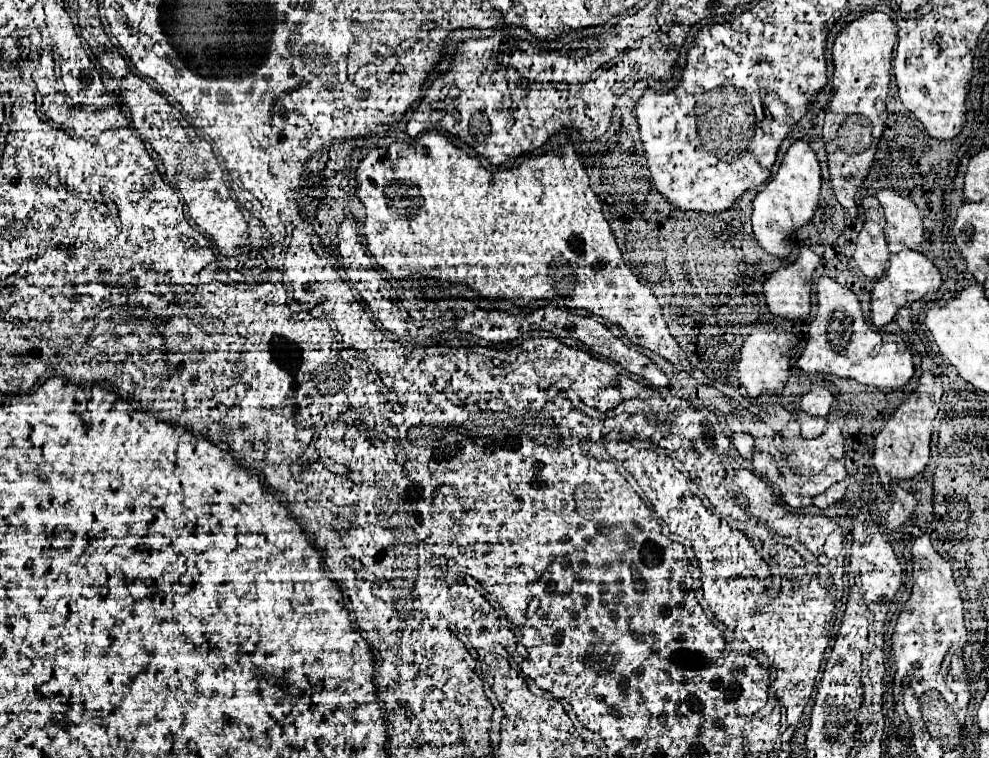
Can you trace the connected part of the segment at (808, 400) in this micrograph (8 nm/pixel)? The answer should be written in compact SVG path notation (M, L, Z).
M817 385L815 389L811 389L811 391L807 391L805 395L801 395L799 405L801 405L801 409L807 411L809 415L825 417L825 415L829 415L831 401L833 401L833 395L827 391L827 387Z

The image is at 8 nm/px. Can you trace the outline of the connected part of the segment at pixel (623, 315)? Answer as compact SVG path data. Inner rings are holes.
M427 131L411 143L393 141L387 147L371 149L359 161L357 177L359 189L363 189L369 252L378 266L387 267L393 277L435 277L449 283L465 283L473 287L479 297L507 299L517 307L525 307L535 299L558 299L561 308L587 309L623 327L631 343L659 353L677 365L679 371L689 371L685 351L673 343L673 335L669 335L669 327L665 327L665 319L661 319L657 295L649 291L645 283L637 283L637 275L629 271L571 141L557 151L527 157L519 167L499 171L483 167L477 157L455 147L443 133Z

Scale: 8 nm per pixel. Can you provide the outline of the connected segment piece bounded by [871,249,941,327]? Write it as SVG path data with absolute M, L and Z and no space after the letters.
M903 249L899 253L893 253L889 259L889 267L885 275L877 281L873 281L873 291L871 291L871 321L877 327L887 325L893 317L895 311L915 299L921 299L929 291L937 291L941 287L941 275L937 267L919 251L915 249Z

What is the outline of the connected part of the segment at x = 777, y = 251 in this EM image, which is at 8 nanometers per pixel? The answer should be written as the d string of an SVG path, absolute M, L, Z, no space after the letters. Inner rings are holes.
M797 139L787 149L783 163L779 165L773 179L767 181L765 189L761 189L757 193L757 197L753 199L753 213L751 213L753 233L755 233L755 239L759 241L759 245L767 253L781 257L781 259L791 253L789 235L813 217L813 213L817 209L817 201L819 201L819 189L821 189L819 161L817 161L813 149L809 147L809 143L805 139Z

